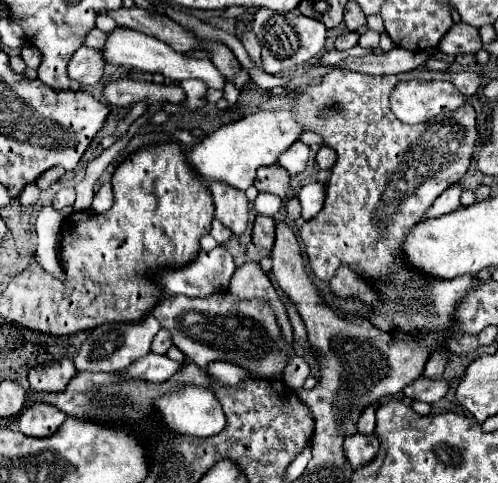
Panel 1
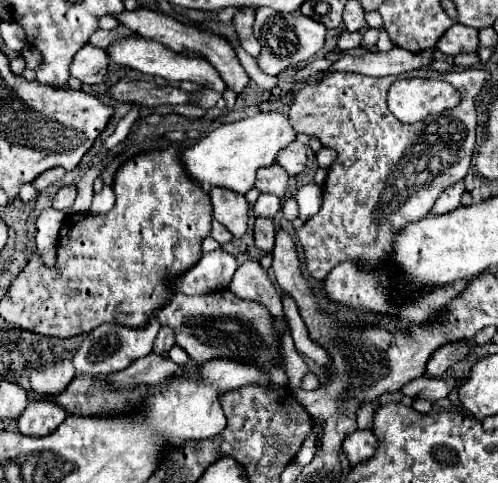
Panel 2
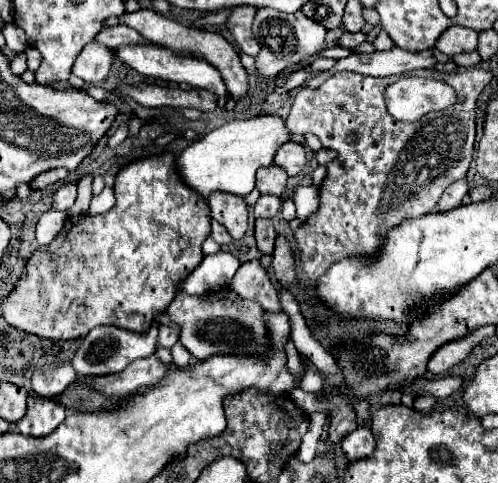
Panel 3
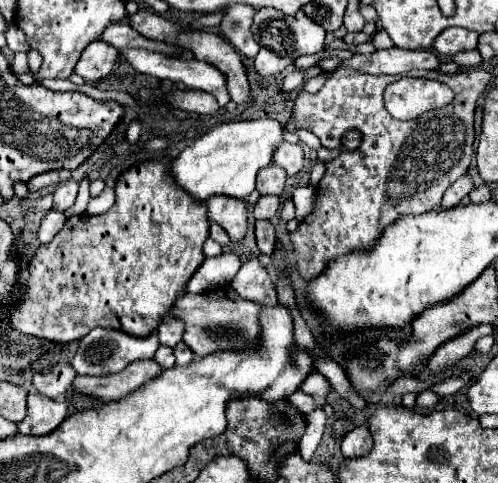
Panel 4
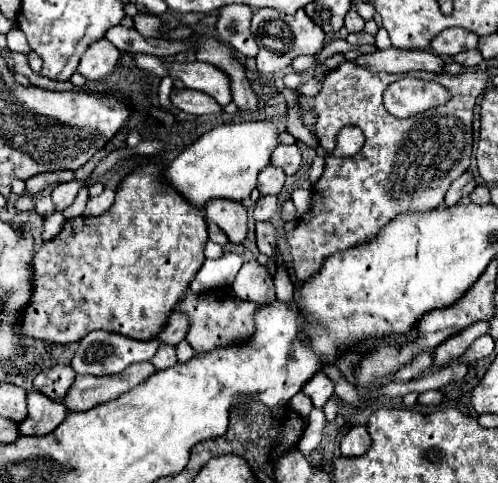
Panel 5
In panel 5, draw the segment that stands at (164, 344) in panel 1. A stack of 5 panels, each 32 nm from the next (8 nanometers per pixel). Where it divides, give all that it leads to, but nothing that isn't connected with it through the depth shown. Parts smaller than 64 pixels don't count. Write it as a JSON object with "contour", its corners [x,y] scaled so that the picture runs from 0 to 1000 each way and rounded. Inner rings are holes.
{"contour":[[[349,642],[349,646],[337,654],[337,667],[329,671],[329,683],[321,683],[317,700],[321,700],[329,712],[353,716],[357,708],[369,704],[373,687],[378,687],[378,658],[369,658],[365,646]]]}

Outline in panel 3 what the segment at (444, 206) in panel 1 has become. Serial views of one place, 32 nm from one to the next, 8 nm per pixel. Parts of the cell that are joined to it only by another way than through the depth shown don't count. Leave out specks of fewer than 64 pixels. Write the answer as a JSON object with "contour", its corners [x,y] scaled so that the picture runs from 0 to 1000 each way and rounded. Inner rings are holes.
{"contour":[[[928,369],[916,381],[904,381],[904,389],[892,398],[892,406],[876,422],[876,439],[896,439],[908,431],[920,431],[928,418],[928,406],[940,402],[940,373]]]}

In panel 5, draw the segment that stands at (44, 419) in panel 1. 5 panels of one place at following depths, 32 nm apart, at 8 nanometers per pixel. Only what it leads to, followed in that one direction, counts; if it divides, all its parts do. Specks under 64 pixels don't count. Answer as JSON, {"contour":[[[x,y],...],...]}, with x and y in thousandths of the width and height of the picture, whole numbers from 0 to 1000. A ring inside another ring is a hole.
{"contour":[[[80,812],[56,816],[56,861],[36,878],[40,899],[48,903],[88,903],[104,894],[133,865],[133,836],[96,828]]]}

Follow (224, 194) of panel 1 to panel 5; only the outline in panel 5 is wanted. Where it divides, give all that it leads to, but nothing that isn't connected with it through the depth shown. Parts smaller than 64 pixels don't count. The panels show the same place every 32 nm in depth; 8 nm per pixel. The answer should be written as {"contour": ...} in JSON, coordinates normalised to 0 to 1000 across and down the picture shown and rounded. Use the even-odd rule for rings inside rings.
{"contour":[[[422,414],[414,431],[414,451],[434,460],[462,501],[482,505],[494,493],[494,431],[474,414]]]}

